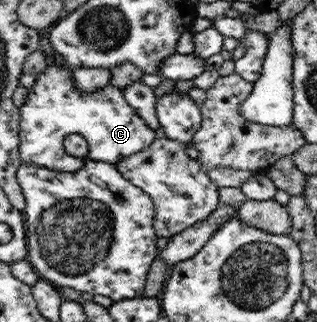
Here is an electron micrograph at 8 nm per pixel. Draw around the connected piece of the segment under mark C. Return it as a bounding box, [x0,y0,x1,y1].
[20,65,155,171]

